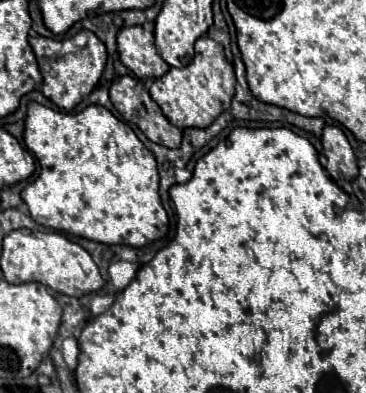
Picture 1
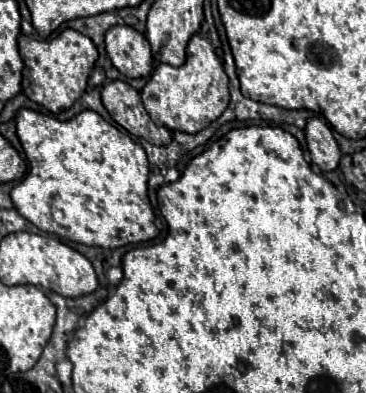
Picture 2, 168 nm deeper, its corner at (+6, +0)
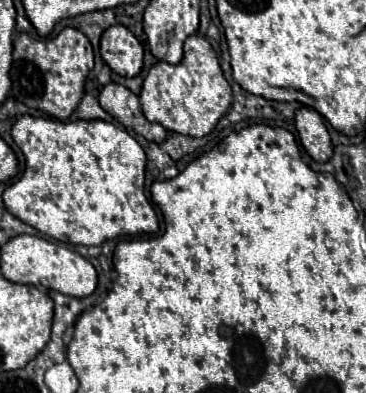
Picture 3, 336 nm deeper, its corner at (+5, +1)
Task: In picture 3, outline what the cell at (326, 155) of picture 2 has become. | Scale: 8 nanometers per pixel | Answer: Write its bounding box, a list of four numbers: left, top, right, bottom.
[295,107,333,163]

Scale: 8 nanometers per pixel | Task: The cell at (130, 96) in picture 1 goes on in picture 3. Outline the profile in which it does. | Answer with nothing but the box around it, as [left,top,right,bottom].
[99,83,167,143]

